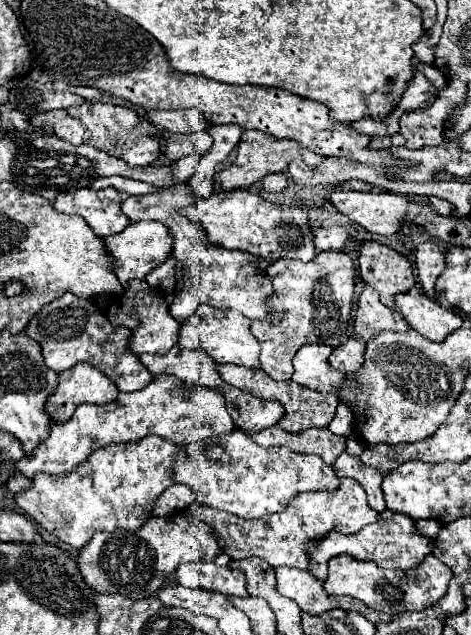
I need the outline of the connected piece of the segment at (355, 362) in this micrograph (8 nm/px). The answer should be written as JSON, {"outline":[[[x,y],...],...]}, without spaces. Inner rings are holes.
{"outline":[[[349,338],[345,344],[337,346],[329,358],[331,366],[345,372],[345,374],[351,374],[351,372],[357,372],[361,366],[363,366],[363,354],[365,354],[365,342],[359,342],[357,338]]]}

